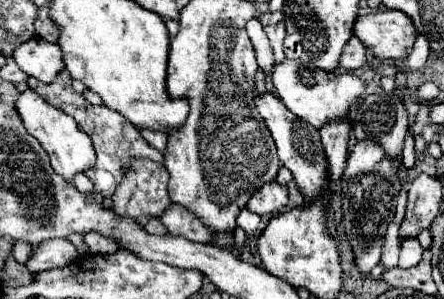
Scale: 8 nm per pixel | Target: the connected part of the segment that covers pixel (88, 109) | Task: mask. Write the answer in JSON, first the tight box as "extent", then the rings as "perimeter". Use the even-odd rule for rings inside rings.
{"extent":[28,70,164,198],"perimeter":[[[62,70],[56,80],[52,84],[42,84],[40,80],[34,80],[34,78],[28,78],[28,86],[38,94],[42,96],[48,104],[54,104],[56,108],[60,108],[62,112],[70,114],[76,124],[92,138],[92,144],[94,144],[94,150],[96,150],[96,164],[94,168],[90,168],[88,172],[84,172],[92,184],[94,184],[94,192],[100,192],[104,198],[110,198],[118,184],[122,182],[124,174],[126,174],[126,166],[122,164],[120,156],[130,156],[130,160],[136,160],[136,158],[146,158],[146,160],[152,160],[152,162],[158,162],[162,164],[164,162],[164,156],[162,152],[158,152],[156,148],[152,148],[144,136],[140,134],[140,130],[130,124],[130,120],[126,120],[120,112],[114,112],[112,108],[106,108],[106,106],[92,106],[84,100],[82,94],[74,92],[72,84],[70,84],[70,74],[66,70]]]}

